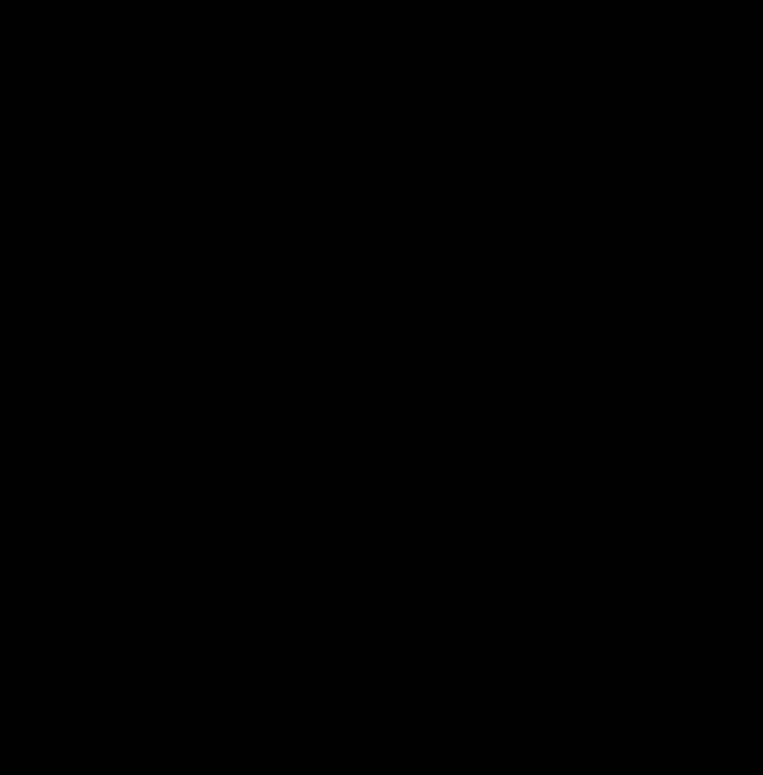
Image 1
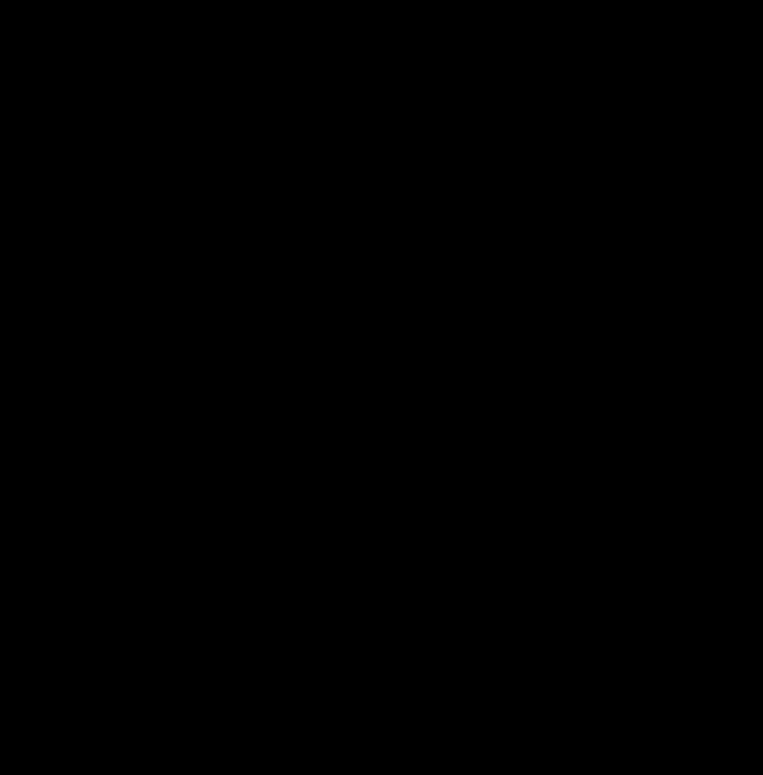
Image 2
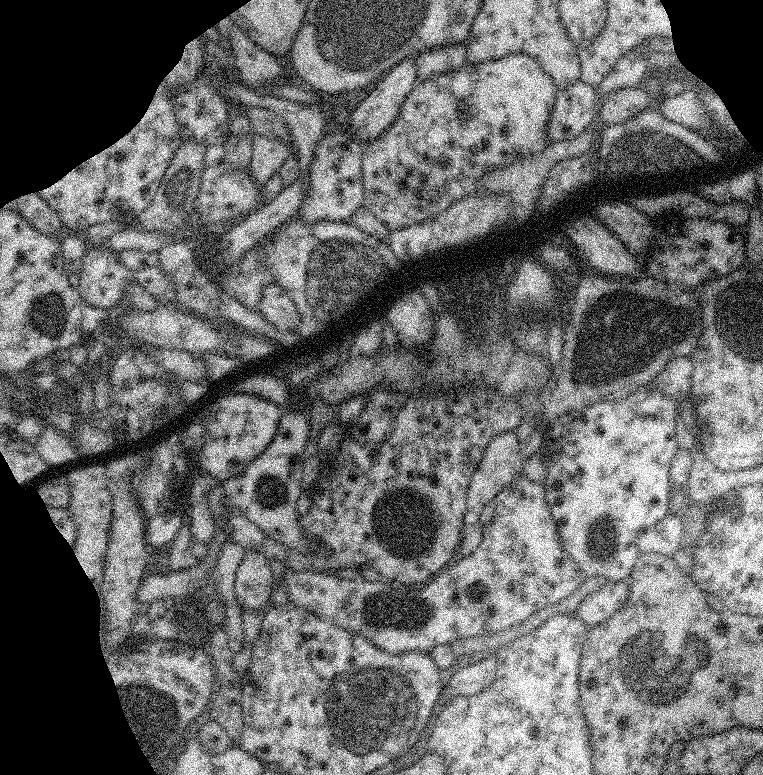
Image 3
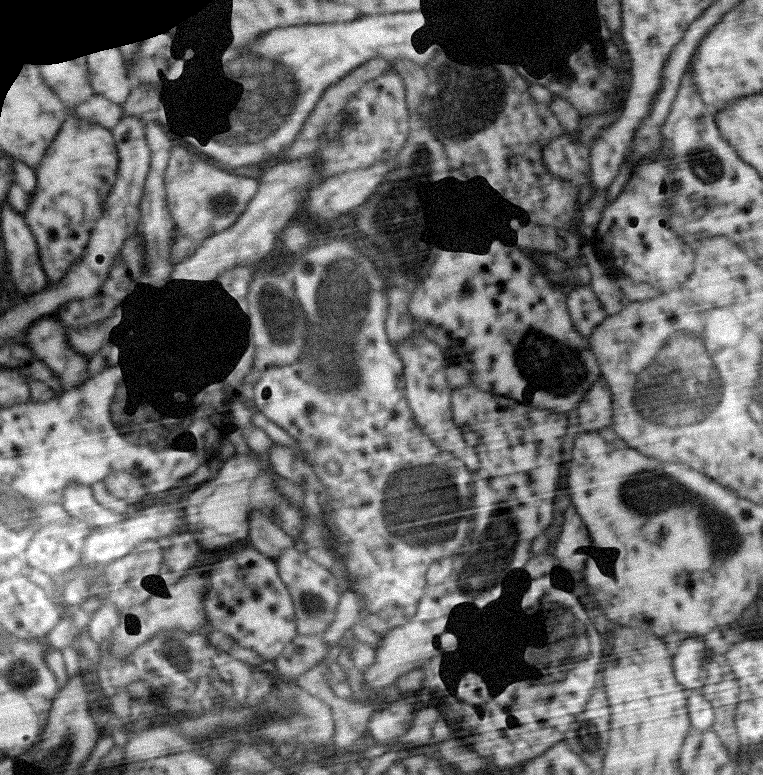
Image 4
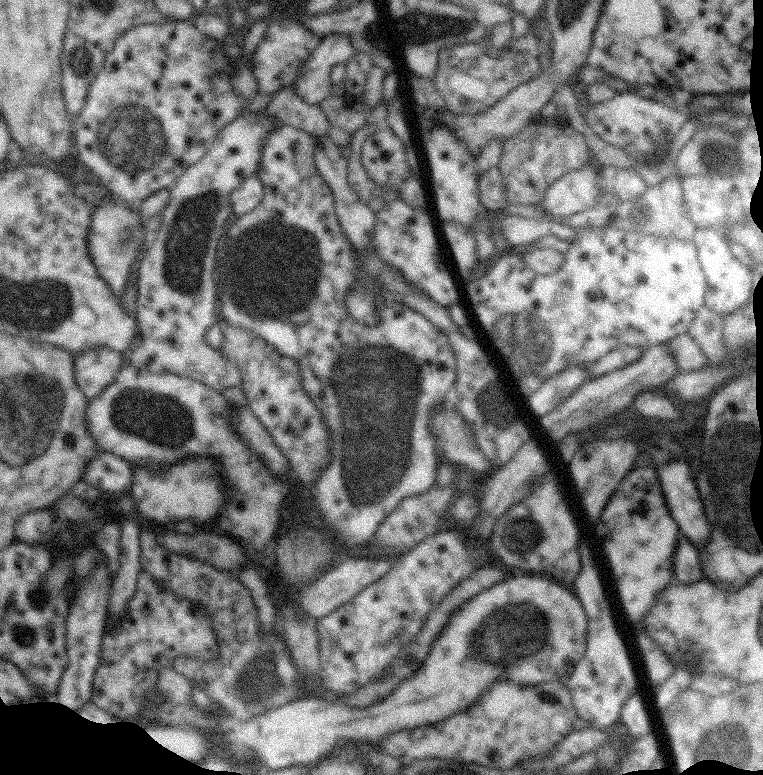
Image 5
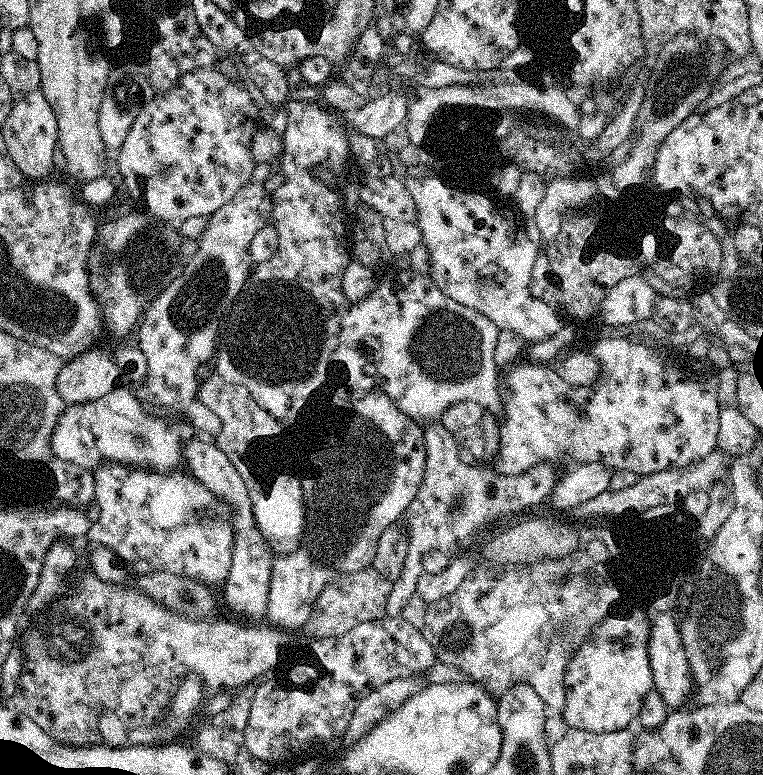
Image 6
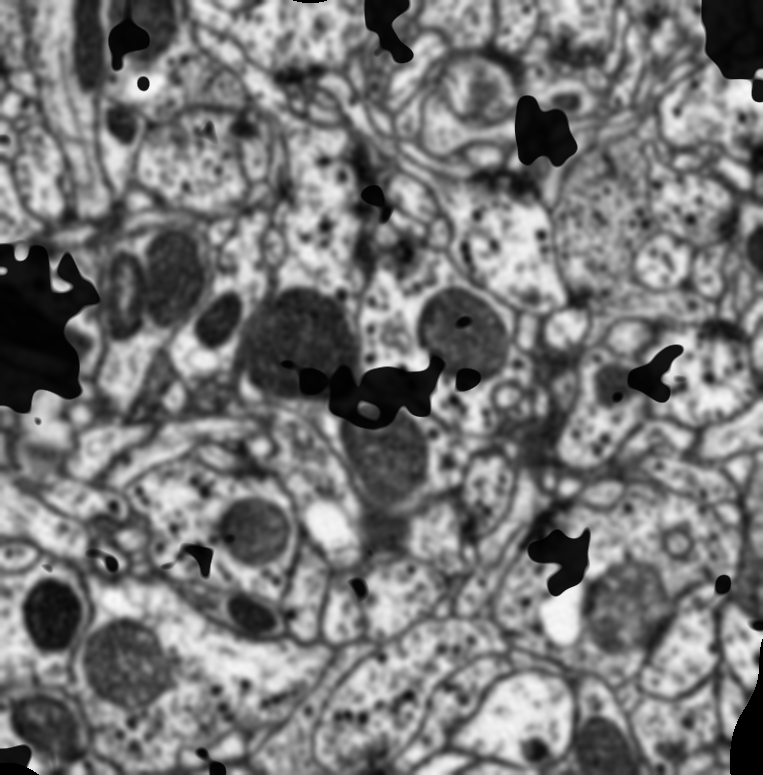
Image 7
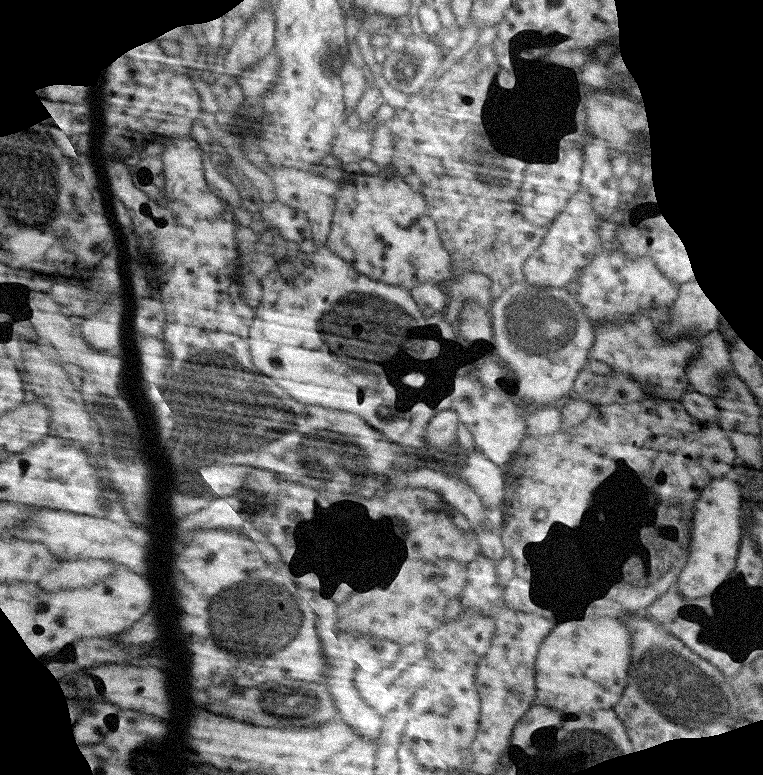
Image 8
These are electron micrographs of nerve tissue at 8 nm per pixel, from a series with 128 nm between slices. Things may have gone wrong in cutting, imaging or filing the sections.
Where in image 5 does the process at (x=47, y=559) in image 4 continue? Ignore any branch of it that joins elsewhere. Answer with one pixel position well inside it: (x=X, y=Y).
(x=617, y=184)

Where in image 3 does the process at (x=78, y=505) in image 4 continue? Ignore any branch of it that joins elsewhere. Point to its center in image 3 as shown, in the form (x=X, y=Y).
(x=305, y=121)

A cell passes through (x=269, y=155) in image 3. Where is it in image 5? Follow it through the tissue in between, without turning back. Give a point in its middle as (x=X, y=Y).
(x=689, y=357)

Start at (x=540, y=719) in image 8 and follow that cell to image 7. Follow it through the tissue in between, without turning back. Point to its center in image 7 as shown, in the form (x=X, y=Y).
(x=439, y=767)

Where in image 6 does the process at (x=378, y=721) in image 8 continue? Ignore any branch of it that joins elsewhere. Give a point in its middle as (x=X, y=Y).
(x=247, y=587)

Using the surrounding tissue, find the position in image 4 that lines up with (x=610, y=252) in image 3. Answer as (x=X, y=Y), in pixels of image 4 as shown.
(x=329, y=189)

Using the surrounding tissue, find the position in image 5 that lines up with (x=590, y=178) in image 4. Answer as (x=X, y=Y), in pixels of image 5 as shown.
(x=134, y=609)

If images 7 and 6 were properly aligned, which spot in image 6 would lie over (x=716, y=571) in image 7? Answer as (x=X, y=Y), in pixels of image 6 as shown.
(x=660, y=610)

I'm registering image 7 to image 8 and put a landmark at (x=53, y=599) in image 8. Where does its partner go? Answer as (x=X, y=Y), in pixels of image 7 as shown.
(x=11, y=427)

